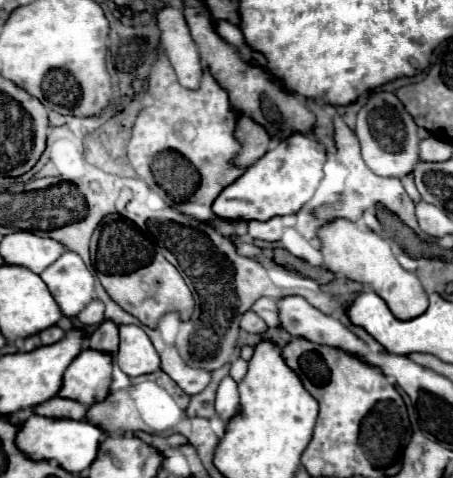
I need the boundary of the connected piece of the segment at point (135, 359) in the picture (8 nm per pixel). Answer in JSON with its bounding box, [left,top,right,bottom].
[117,326,159,376]

